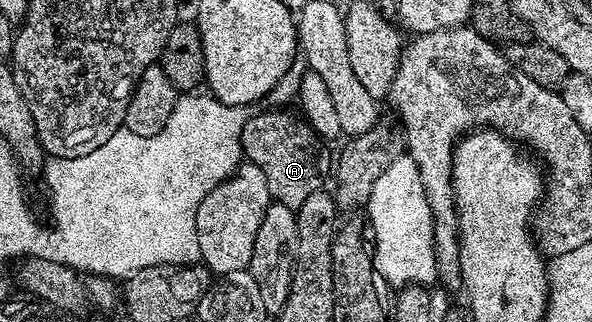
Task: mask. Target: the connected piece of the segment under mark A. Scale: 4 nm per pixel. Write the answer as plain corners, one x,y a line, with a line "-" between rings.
268,110
272,112
260,112
249,115
248,121
242,126
242,150
247,163
258,166
262,174
266,174
266,186
270,190
275,203
290,209
297,209
310,198
310,194
321,191
324,175
329,175
330,160
324,157
325,141
317,136
315,130
292,110

